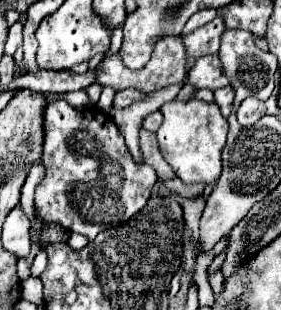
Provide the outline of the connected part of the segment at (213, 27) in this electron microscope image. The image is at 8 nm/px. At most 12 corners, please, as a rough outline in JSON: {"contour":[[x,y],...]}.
{"contour":[[220,17],[182,37],[186,75],[194,59],[218,51],[224,23]]}

